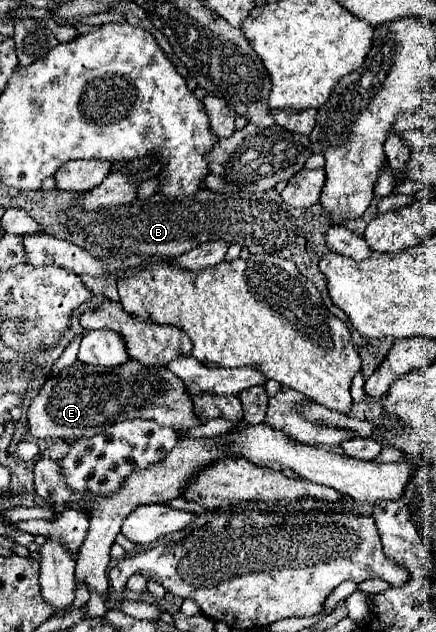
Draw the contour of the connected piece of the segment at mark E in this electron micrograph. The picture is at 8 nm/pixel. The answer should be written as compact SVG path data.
M79 360L63 368L57 376L47 378L39 394L27 410L29 432L43 440L77 440L81 436L95 436L113 426L113 422L147 418L173 428L197 426L193 416L193 400L185 396L177 376L167 368L141 368L127 360L121 368L93 368Z

